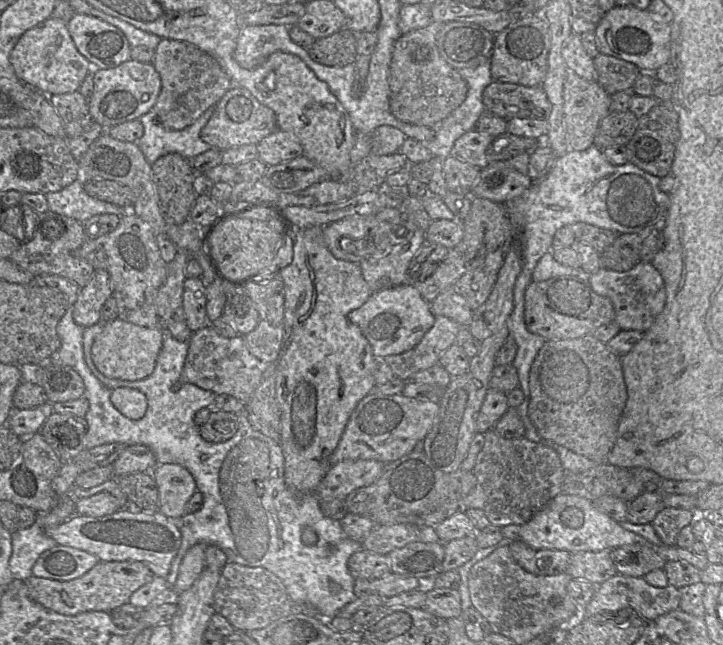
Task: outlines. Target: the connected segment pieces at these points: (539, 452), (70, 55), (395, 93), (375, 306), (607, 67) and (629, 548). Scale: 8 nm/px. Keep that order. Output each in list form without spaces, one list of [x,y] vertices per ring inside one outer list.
[[[494,428],[484,434],[484,446],[472,470],[478,480],[474,490],[463,497],[464,509],[483,510],[492,525],[524,525],[562,493],[566,471],[555,450],[526,438],[506,439]]]
[[[50,17],[27,30],[10,53],[10,61],[19,80],[46,95],[78,91],[84,78],[94,68],[77,50],[68,31],[67,22]]]
[[[446,22],[403,34],[395,44],[390,66],[390,110],[401,121],[433,128],[466,99],[468,84],[441,55],[438,35]]]
[[[408,283],[374,292],[365,304],[348,314],[348,319],[357,325],[372,347],[375,358],[384,359],[415,347],[434,325],[436,315],[414,285]]]
[[[598,55],[594,62],[598,72],[598,82],[610,95],[633,91],[637,78],[650,72],[610,55]]]
[[[632,543],[611,550],[611,558],[618,574],[644,577],[649,572],[664,568],[666,560],[649,545]]]

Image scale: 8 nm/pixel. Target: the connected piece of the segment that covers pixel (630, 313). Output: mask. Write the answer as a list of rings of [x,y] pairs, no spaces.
[[[638,262],[628,271],[615,271],[602,268],[591,274],[593,290],[609,298],[615,309],[615,323],[622,330],[645,332],[662,312],[666,304],[666,288],[660,272],[651,262]]]

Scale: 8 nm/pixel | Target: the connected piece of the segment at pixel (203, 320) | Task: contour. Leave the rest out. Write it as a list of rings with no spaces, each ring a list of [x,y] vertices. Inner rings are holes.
[[[186,278],[182,303],[188,328],[194,332],[211,325],[206,313],[206,287],[200,278]]]

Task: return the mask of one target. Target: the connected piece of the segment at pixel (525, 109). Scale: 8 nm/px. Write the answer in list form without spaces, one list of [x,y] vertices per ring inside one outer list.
[[[494,81],[483,93],[488,112],[506,120],[511,118],[547,119],[552,105],[542,86],[523,86]]]

